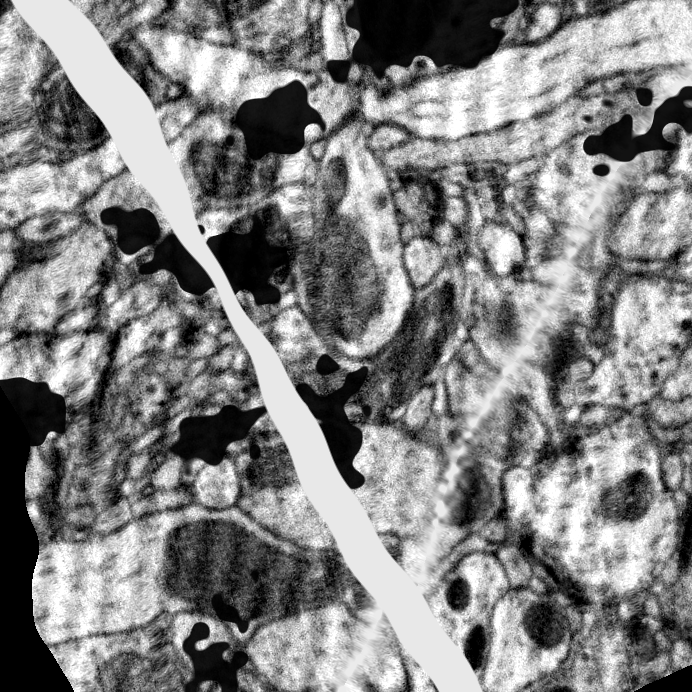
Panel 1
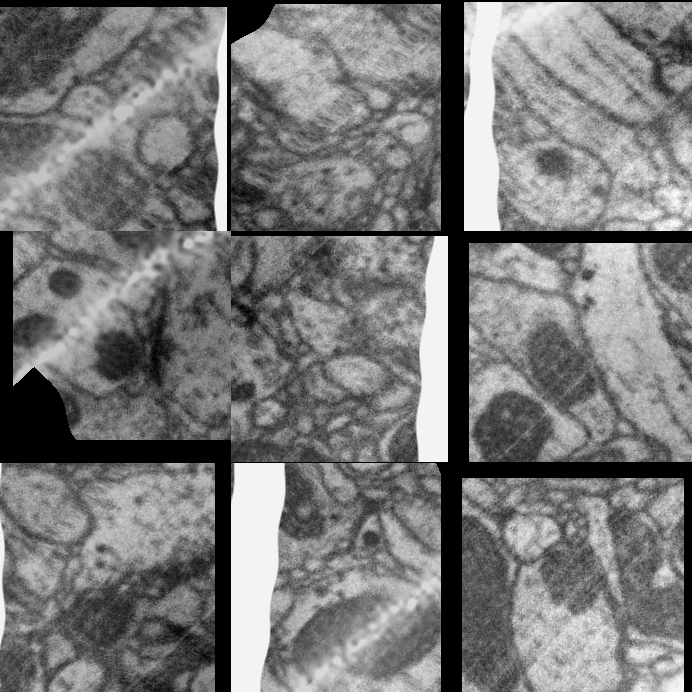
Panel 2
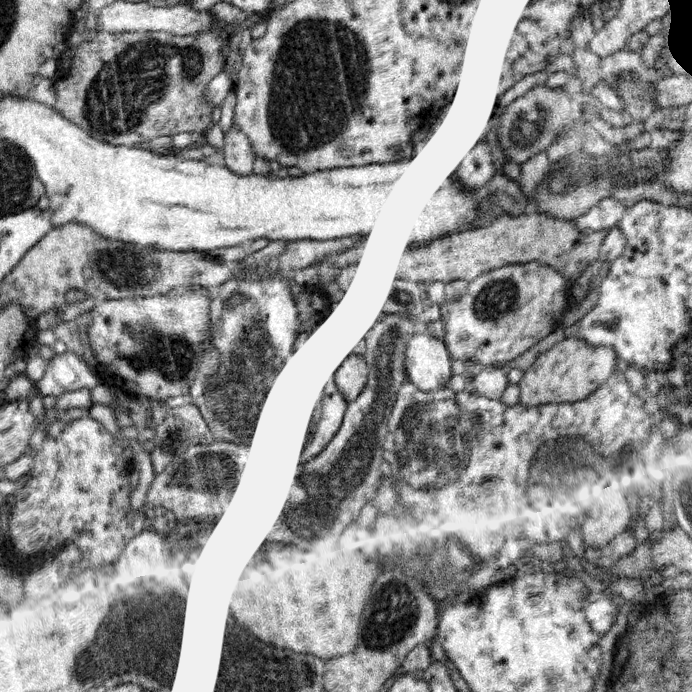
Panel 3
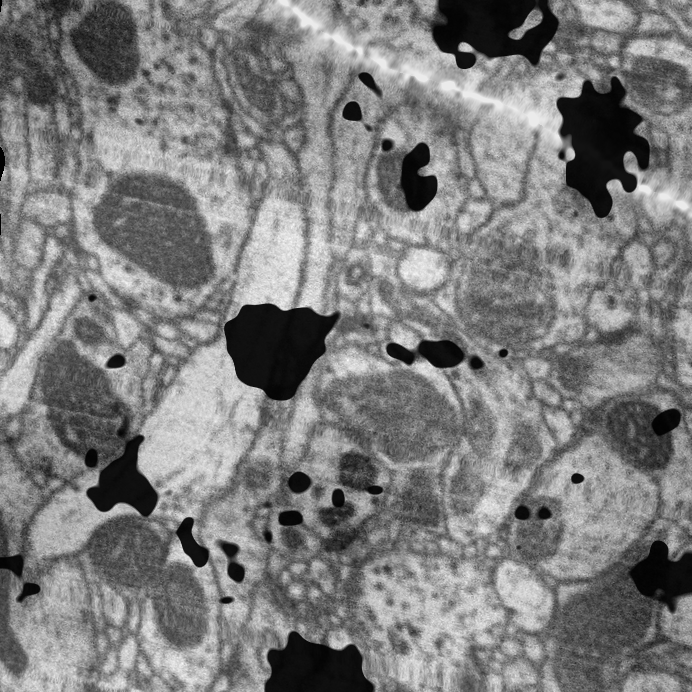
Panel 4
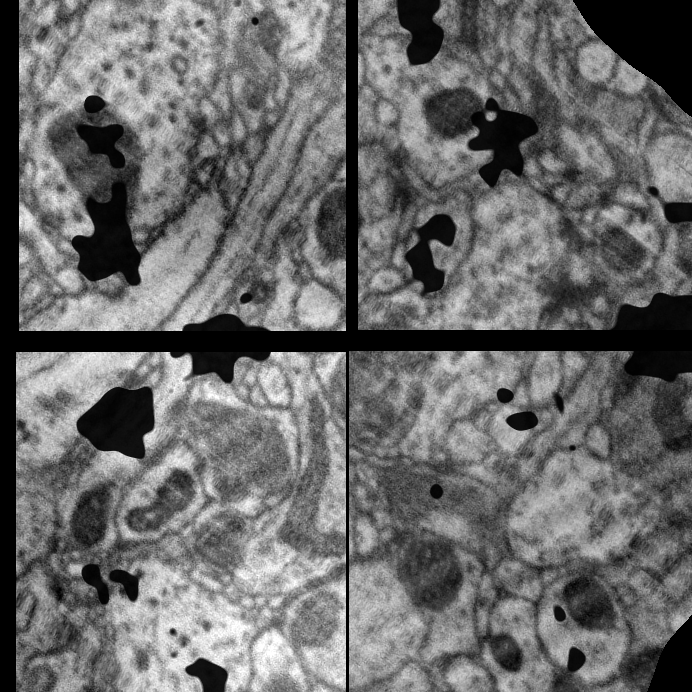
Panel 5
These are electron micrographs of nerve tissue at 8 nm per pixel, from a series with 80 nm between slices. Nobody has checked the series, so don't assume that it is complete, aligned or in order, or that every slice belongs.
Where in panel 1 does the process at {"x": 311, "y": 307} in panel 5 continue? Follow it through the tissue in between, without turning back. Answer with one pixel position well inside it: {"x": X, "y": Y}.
{"x": 503, "y": 250}

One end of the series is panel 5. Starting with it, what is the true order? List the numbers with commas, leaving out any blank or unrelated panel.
5, 4, 3, 2, 1

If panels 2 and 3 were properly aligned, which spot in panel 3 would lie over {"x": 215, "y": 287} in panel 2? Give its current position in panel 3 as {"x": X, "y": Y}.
{"x": 473, "y": 627}

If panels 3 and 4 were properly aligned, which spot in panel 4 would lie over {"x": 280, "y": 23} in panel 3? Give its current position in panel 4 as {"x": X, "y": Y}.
{"x": 91, "y": 238}

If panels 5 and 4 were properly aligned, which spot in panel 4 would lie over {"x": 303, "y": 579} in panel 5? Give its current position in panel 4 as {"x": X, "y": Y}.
{"x": 510, "y": 501}

